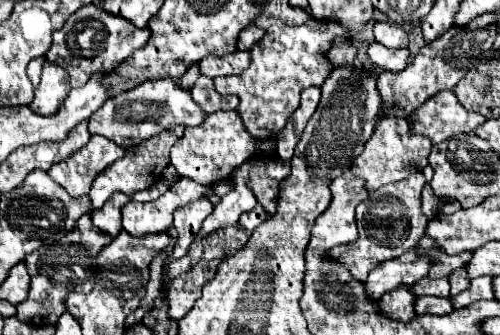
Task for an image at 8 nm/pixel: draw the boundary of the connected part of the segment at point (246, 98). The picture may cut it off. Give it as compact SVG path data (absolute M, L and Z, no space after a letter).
M328 23L326 31L316 31L310 27L272 25L270 29L266 29L266 35L260 39L260 43L250 49L250 67L240 75L216 77L214 87L220 95L238 95L240 105L236 111L240 113L246 131L254 139L272 139L298 107L300 91L312 85L320 87L334 69L322 55L330 49L336 35L348 37L346 31L342 31L342 27L338 27L336 23Z

